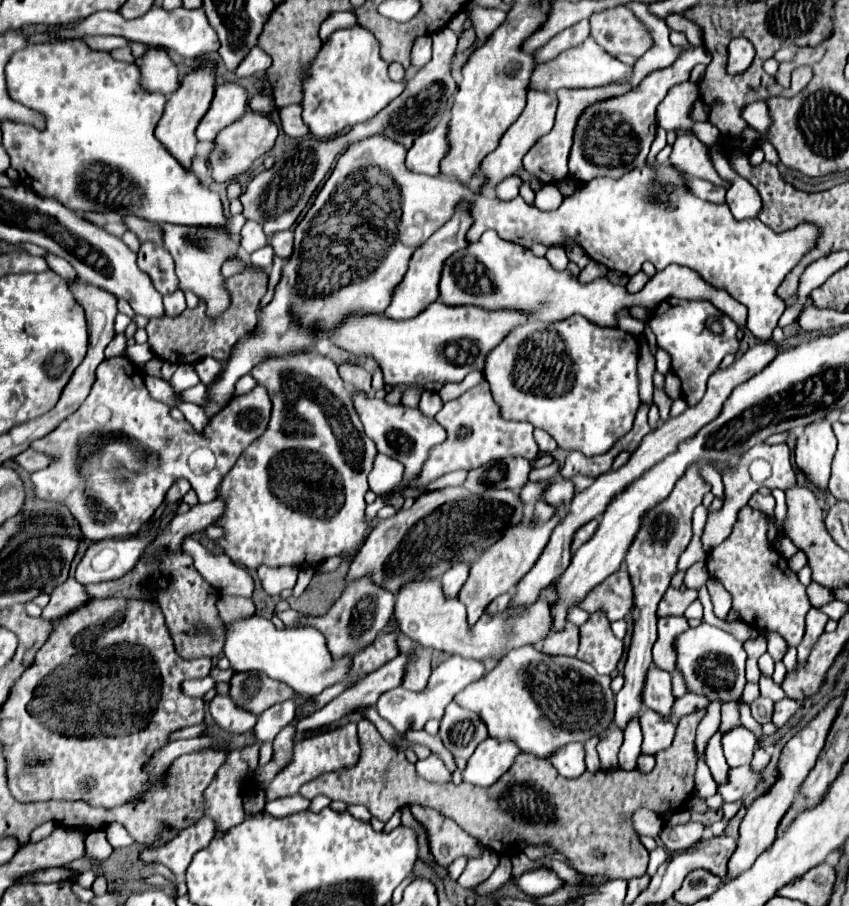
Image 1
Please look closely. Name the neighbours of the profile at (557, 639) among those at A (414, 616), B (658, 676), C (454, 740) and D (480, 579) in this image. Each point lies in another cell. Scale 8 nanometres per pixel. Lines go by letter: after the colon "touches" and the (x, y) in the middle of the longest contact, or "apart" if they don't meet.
A: touches (543, 640)
B: apart
C: apart
D: apart

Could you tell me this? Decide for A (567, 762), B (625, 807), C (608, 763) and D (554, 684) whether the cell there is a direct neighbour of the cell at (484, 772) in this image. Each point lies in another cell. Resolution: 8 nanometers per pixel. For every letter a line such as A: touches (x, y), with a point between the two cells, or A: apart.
A: apart
B: touches (497, 780)
C: apart
D: touches (506, 741)

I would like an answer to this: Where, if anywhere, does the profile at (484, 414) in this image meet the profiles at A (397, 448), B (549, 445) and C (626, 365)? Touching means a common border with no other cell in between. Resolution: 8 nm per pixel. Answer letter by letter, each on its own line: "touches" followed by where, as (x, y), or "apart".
A: touches (429, 450)
B: touches (535, 441)
C: touches (499, 410)

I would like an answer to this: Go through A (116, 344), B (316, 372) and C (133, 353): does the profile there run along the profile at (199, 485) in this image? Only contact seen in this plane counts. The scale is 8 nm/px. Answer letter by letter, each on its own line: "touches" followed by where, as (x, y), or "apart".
A: touches (113, 357)
B: touches (253, 440)
C: touches (133, 363)

